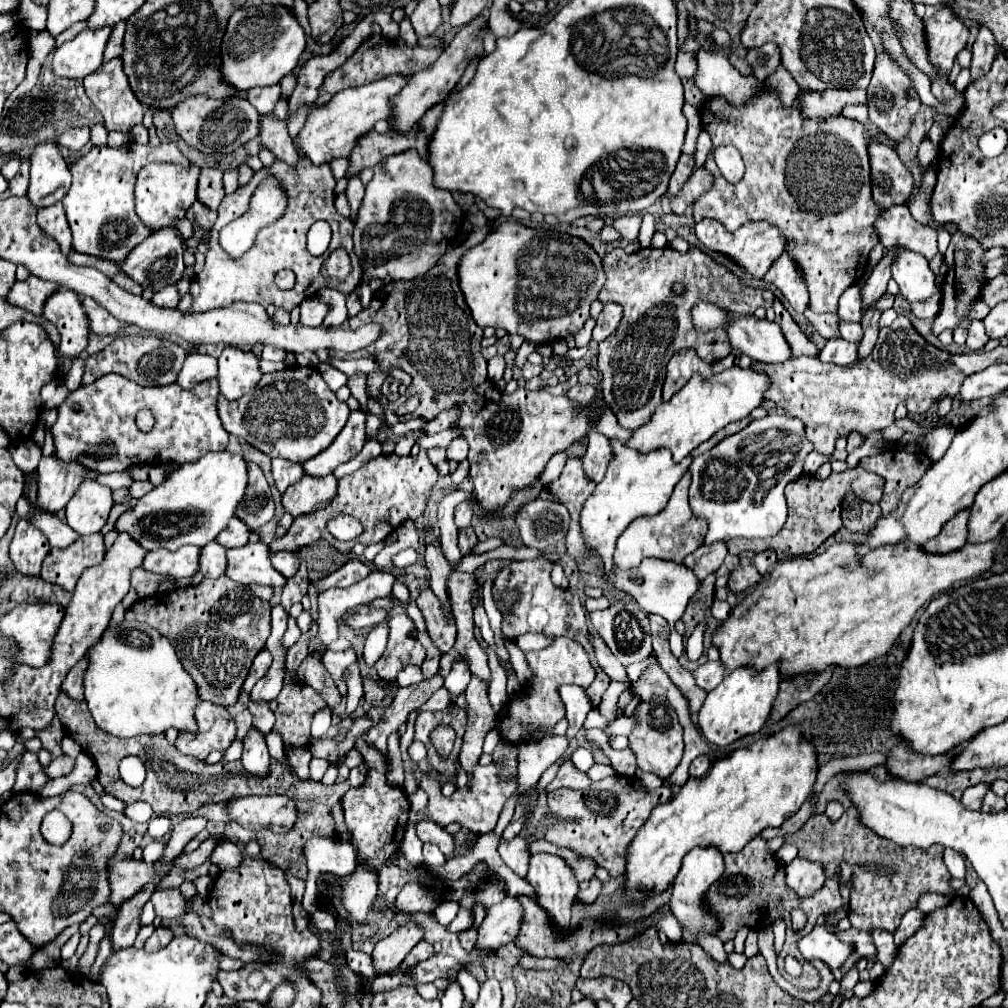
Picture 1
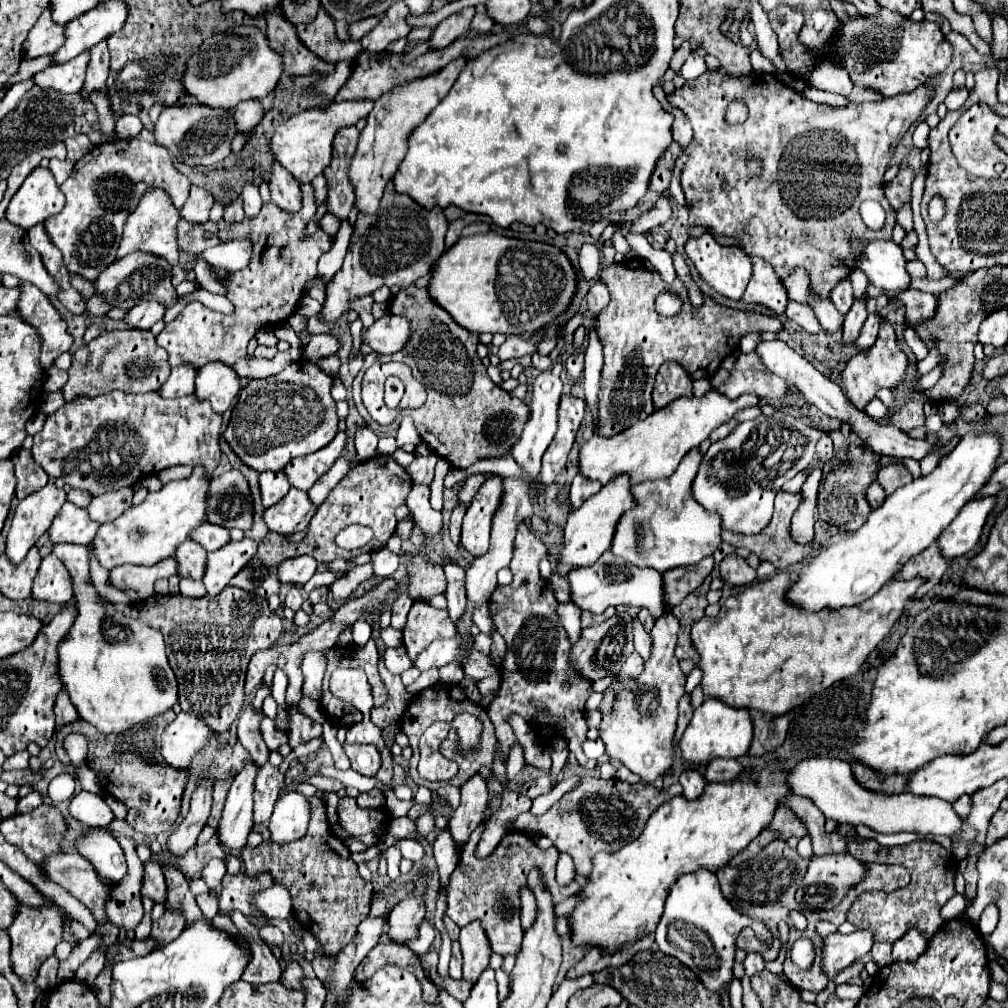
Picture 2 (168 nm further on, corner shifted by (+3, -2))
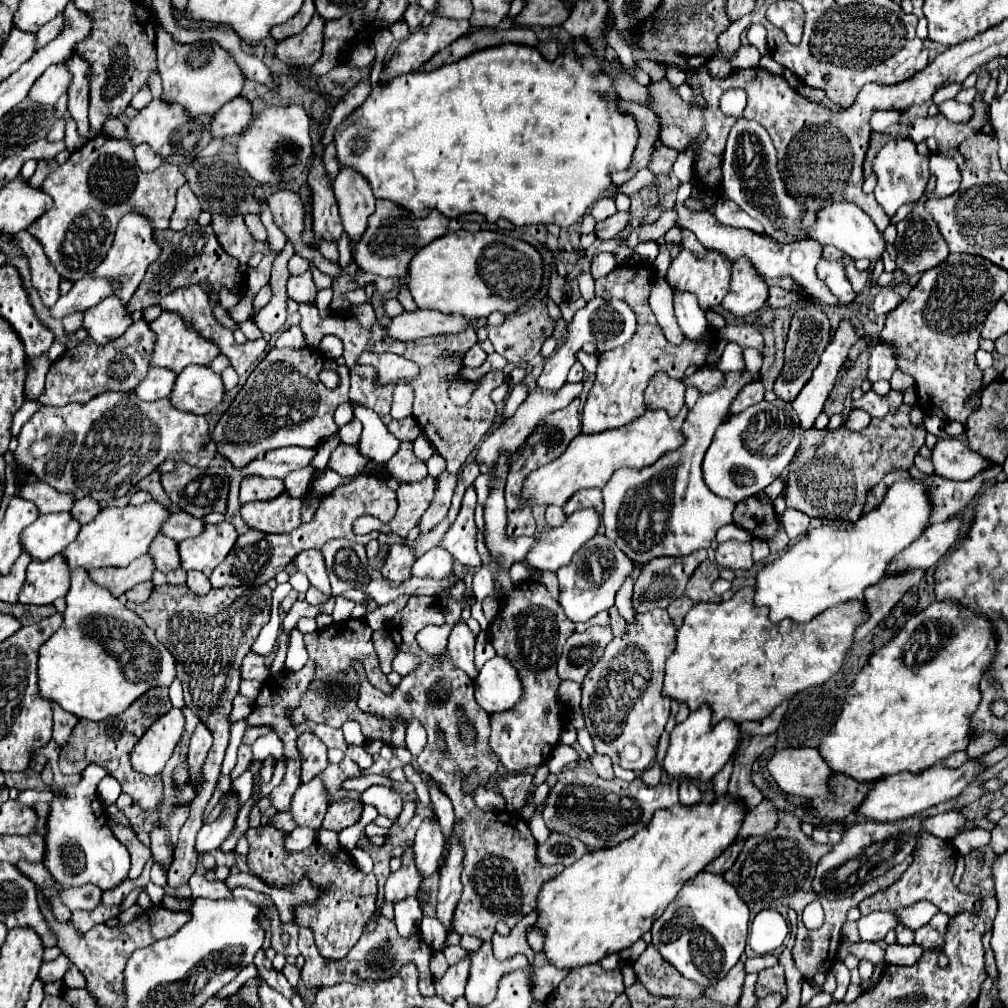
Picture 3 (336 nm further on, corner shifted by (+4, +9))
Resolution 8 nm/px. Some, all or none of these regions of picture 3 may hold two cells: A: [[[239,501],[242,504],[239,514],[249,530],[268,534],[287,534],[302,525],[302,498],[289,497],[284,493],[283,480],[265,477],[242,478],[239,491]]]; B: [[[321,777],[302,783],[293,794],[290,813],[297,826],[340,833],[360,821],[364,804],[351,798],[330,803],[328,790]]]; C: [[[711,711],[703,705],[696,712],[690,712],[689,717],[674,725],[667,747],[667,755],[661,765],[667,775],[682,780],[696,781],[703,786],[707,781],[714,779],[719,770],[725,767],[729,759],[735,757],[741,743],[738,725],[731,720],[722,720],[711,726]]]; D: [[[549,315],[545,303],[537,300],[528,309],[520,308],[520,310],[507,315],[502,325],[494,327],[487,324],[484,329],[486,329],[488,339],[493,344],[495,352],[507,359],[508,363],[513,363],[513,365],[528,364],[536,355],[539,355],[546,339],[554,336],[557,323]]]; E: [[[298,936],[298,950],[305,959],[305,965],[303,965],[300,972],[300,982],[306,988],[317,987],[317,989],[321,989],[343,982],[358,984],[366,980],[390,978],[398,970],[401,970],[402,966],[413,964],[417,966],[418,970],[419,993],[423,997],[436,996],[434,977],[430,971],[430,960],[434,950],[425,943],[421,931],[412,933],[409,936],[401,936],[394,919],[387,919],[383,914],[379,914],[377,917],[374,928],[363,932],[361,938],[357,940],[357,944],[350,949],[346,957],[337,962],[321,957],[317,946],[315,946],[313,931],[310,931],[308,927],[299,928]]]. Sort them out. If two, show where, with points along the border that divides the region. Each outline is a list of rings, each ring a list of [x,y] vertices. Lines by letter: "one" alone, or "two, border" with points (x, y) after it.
A: two, border (283, 493), (267, 500), (257, 499), (242, 504)
B: two, border (331, 803), (322, 818), (320, 828)
C: one
D: one
E: one

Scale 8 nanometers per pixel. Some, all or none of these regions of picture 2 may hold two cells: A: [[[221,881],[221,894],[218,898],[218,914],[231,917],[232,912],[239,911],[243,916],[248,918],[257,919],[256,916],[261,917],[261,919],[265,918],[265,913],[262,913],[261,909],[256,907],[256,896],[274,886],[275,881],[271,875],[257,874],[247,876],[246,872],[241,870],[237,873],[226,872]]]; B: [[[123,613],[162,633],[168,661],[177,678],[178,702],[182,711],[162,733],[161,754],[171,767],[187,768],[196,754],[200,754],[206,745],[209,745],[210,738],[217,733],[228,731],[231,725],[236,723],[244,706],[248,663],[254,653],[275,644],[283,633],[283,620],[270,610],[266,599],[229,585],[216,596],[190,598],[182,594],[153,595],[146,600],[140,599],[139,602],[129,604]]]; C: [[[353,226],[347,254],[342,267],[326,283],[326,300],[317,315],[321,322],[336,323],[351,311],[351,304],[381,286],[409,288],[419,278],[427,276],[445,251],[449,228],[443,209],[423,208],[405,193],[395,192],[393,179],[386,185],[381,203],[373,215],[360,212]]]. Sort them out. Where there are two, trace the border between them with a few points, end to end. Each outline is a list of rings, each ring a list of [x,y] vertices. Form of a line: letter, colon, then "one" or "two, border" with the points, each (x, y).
A: one
B: two, border (182, 711), (202, 719), (216, 733)
C: one

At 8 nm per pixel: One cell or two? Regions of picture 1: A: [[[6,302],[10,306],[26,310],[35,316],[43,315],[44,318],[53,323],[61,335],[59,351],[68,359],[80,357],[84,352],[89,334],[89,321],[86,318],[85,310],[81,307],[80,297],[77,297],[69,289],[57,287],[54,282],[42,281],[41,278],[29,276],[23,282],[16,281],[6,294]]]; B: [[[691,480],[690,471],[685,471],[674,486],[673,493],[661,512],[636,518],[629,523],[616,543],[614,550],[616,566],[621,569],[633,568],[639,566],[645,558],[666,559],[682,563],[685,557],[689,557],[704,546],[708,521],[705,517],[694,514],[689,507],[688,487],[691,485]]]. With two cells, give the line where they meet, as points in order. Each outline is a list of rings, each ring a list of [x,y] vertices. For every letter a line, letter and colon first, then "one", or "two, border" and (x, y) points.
A: two, border (58, 289), (55, 289), (44, 300), (41, 307), (42, 314)
B: one

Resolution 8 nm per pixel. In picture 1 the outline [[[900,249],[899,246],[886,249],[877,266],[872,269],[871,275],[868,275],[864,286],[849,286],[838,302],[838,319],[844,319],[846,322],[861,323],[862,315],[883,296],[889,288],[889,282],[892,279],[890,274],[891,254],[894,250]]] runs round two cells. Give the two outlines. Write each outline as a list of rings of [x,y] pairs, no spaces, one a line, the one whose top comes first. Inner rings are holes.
[[[899,246],[886,249],[877,266],[872,269],[871,275],[868,275],[864,286],[860,287],[862,297],[862,315],[883,296],[889,288],[889,282],[892,279],[890,274],[891,254],[894,250],[900,249]]]
[[[858,283],[849,286],[838,302],[838,319],[844,319],[846,322],[861,323],[862,318],[862,297],[861,289]]]

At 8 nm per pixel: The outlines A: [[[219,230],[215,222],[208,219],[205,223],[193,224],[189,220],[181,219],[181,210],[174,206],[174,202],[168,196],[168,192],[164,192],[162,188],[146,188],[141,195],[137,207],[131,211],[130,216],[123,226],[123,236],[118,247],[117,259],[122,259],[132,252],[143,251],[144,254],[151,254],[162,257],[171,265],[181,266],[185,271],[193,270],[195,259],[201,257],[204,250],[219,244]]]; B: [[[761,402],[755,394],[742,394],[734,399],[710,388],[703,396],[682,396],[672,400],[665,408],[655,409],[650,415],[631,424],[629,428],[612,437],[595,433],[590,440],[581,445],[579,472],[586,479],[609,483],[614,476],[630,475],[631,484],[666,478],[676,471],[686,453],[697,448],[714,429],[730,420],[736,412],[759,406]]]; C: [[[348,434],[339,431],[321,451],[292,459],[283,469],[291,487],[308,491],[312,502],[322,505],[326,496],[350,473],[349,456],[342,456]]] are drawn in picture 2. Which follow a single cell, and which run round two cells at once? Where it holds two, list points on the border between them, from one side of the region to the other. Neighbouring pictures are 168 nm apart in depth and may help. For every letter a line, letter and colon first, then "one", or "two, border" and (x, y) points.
A: two, border (180, 218), (176, 224), (177, 246), (180, 253), (179, 263)
B: one
C: two, border (340, 458), (323, 474), (309, 490)

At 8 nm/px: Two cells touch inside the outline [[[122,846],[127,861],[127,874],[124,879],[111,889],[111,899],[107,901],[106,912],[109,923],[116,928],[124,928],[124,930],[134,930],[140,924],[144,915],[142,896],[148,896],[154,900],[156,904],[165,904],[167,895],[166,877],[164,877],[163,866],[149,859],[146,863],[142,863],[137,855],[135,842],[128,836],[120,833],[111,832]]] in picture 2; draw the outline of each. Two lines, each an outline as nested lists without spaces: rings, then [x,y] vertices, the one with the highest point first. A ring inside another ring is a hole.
[[[111,832],[122,846],[127,861],[127,874],[111,889],[111,899],[107,901],[106,912],[109,923],[116,928],[134,930],[144,915],[142,903],[142,883],[145,867],[137,855],[135,842],[128,836]]]
[[[149,859],[143,863],[145,875],[141,893],[154,900],[156,904],[165,904],[167,895],[166,877],[164,877],[163,866]]]

